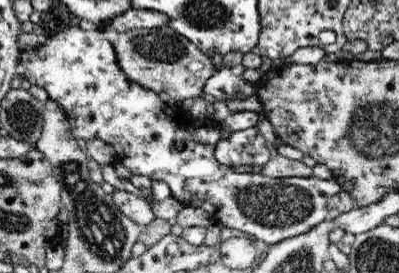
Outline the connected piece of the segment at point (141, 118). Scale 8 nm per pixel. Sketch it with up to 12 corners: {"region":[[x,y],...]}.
{"region":[[74,26],[20,76],[134,175],[274,245],[329,214],[335,180],[238,173],[220,129],[122,74]]}

